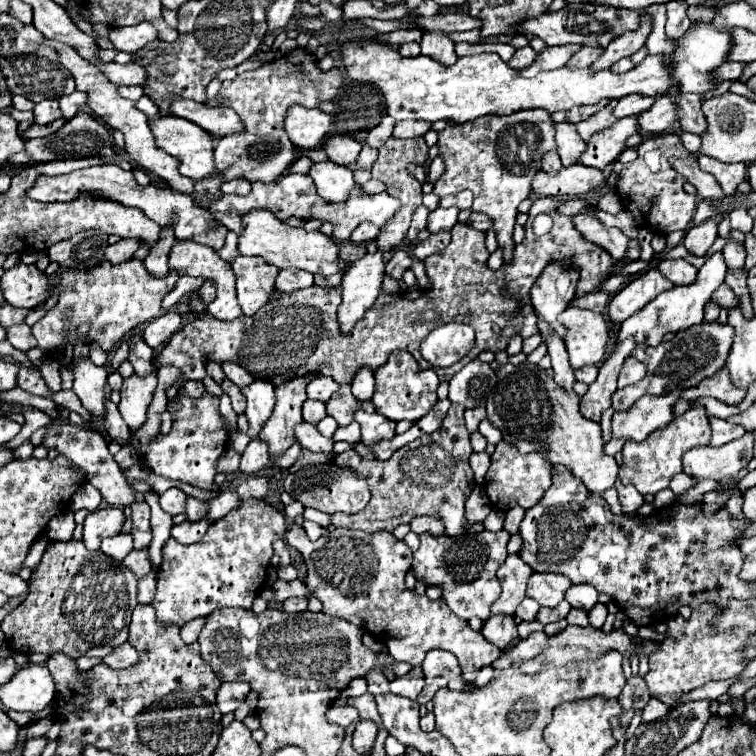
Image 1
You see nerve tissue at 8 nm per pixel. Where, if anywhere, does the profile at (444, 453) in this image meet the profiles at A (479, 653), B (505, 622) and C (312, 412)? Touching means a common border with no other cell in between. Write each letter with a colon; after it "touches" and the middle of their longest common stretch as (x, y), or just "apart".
A: touches (361, 529)
B: apart
C: apart

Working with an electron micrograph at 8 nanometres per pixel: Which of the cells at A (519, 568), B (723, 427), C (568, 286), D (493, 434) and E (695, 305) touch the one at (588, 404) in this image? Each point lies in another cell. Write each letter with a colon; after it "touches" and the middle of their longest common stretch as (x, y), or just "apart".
A: apart
B: apart
C: apart
D: apart
E: touches (628, 337)

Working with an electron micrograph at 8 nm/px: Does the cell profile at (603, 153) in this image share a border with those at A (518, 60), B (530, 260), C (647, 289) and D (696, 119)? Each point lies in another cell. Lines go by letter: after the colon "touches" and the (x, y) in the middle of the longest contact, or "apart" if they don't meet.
A: apart
B: apart
C: apart
D: apart

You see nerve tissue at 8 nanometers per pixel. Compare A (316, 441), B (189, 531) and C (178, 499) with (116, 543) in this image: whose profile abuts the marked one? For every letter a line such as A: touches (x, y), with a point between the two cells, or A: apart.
A: apart
B: apart
C: apart

